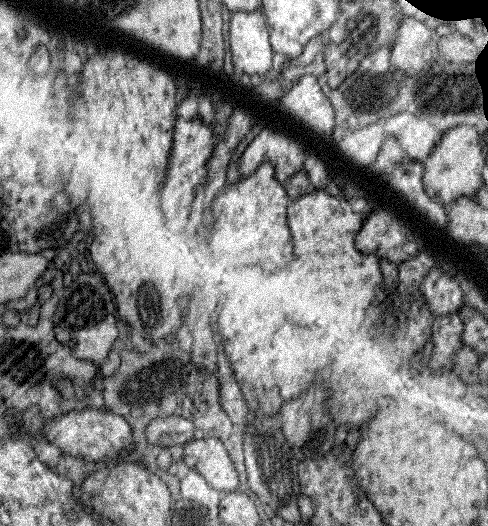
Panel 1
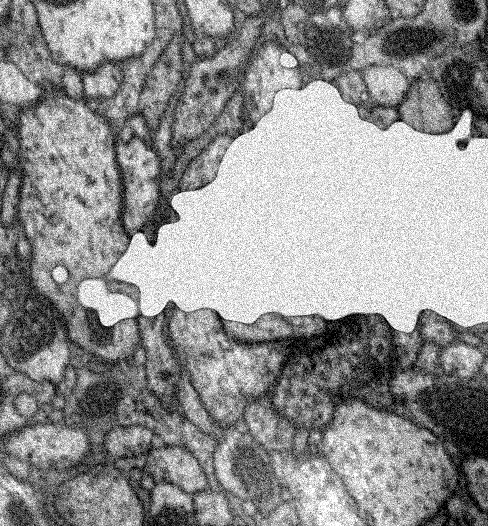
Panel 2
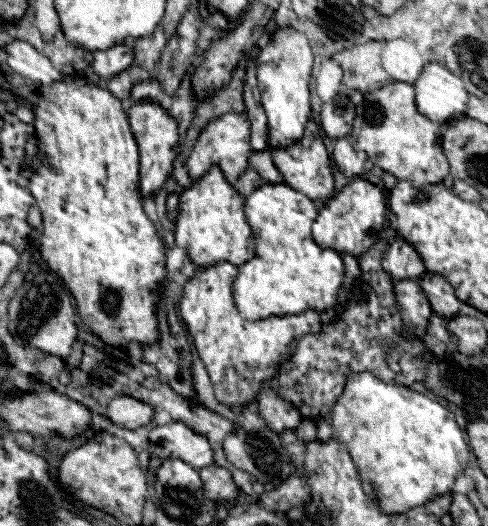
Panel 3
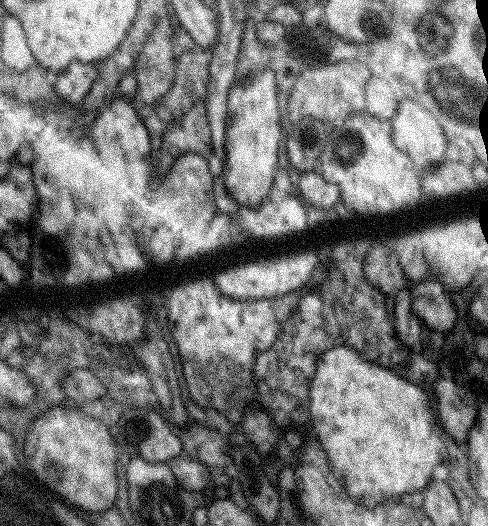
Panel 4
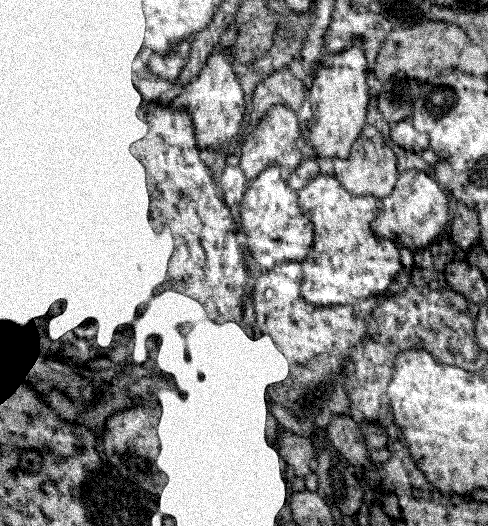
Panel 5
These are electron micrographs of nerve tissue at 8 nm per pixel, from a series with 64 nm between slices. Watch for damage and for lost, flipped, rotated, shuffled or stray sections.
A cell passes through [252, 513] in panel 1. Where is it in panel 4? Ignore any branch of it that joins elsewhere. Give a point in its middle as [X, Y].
[192, 475]

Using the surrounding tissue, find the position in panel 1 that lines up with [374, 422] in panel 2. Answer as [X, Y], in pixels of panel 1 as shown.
[415, 431]

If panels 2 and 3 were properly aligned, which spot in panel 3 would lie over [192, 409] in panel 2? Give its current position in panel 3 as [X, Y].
[202, 383]

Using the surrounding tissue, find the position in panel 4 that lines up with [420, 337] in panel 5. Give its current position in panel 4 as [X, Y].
[336, 334]

